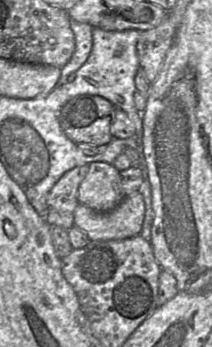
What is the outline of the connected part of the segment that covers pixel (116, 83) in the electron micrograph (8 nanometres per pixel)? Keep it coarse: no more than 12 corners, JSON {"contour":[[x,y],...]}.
{"contour":[[92,28],[92,50],[74,73],[126,113],[135,127],[150,242],[153,210],[136,109],[138,30]]}

